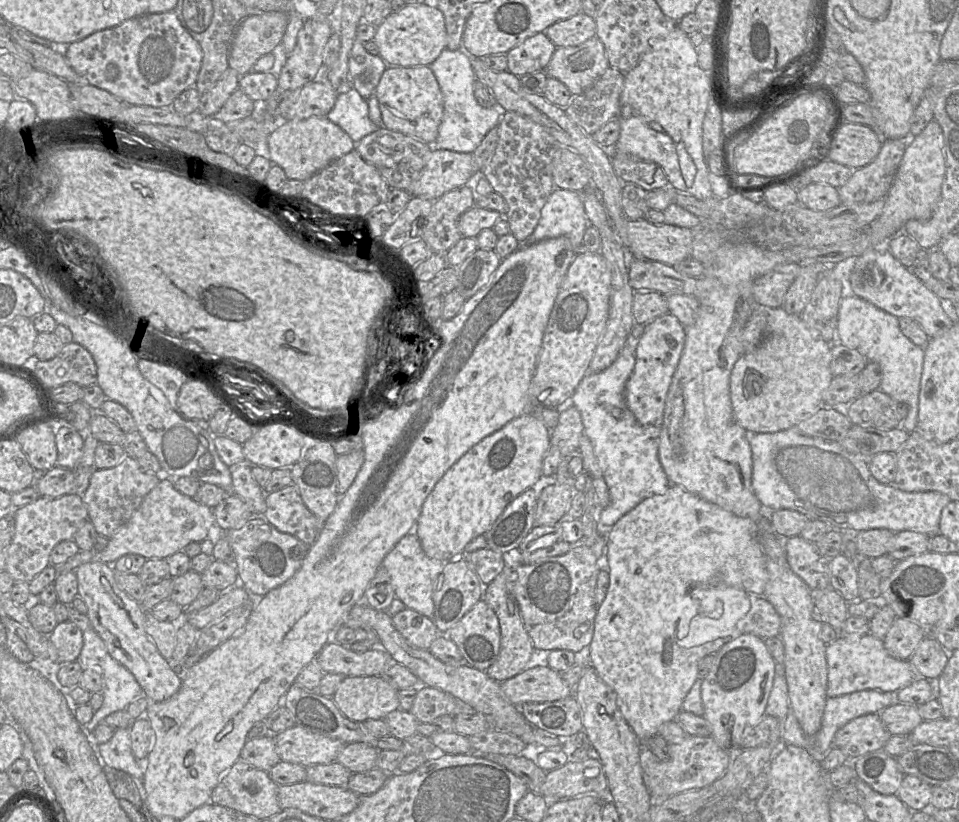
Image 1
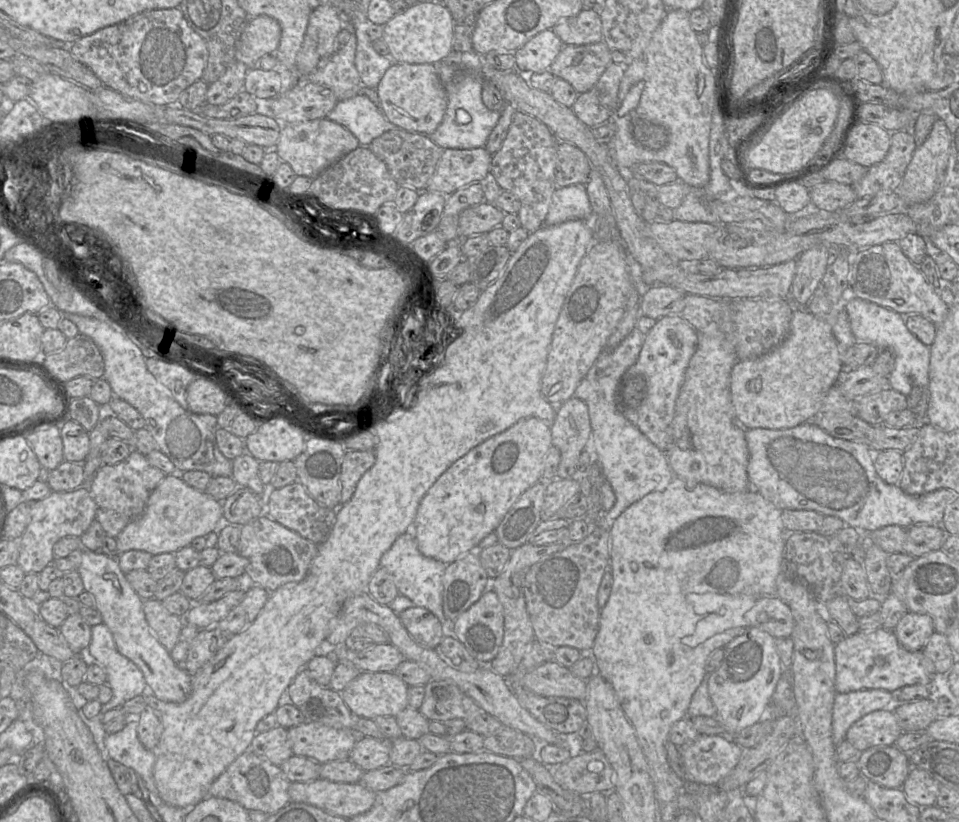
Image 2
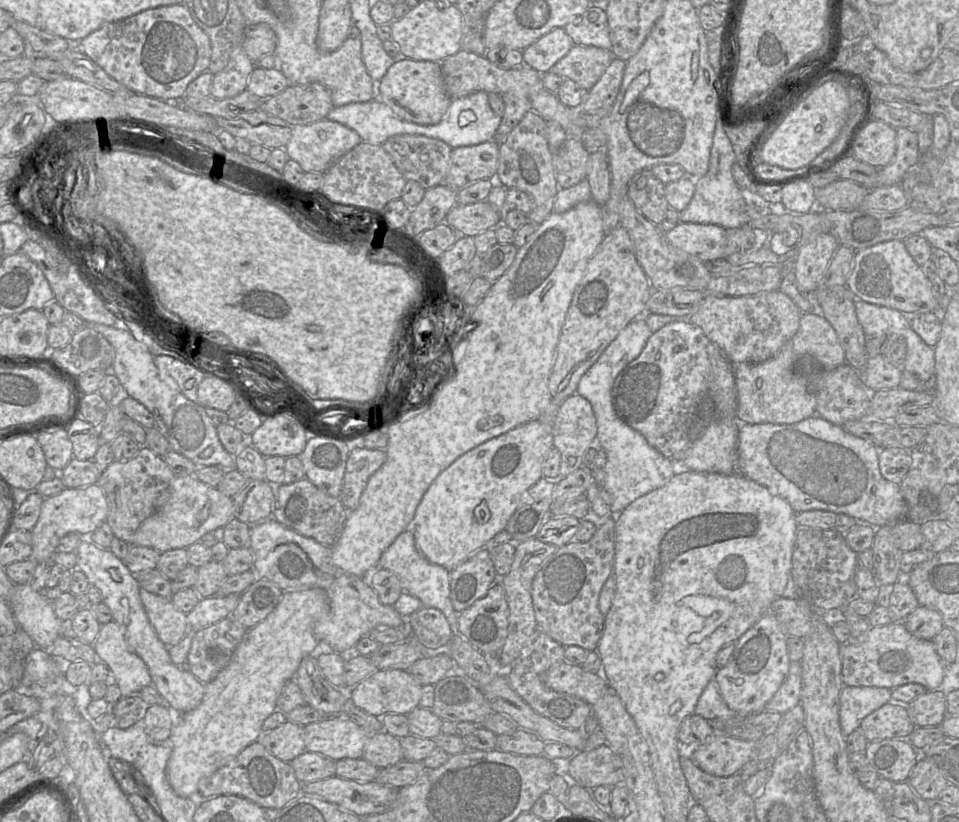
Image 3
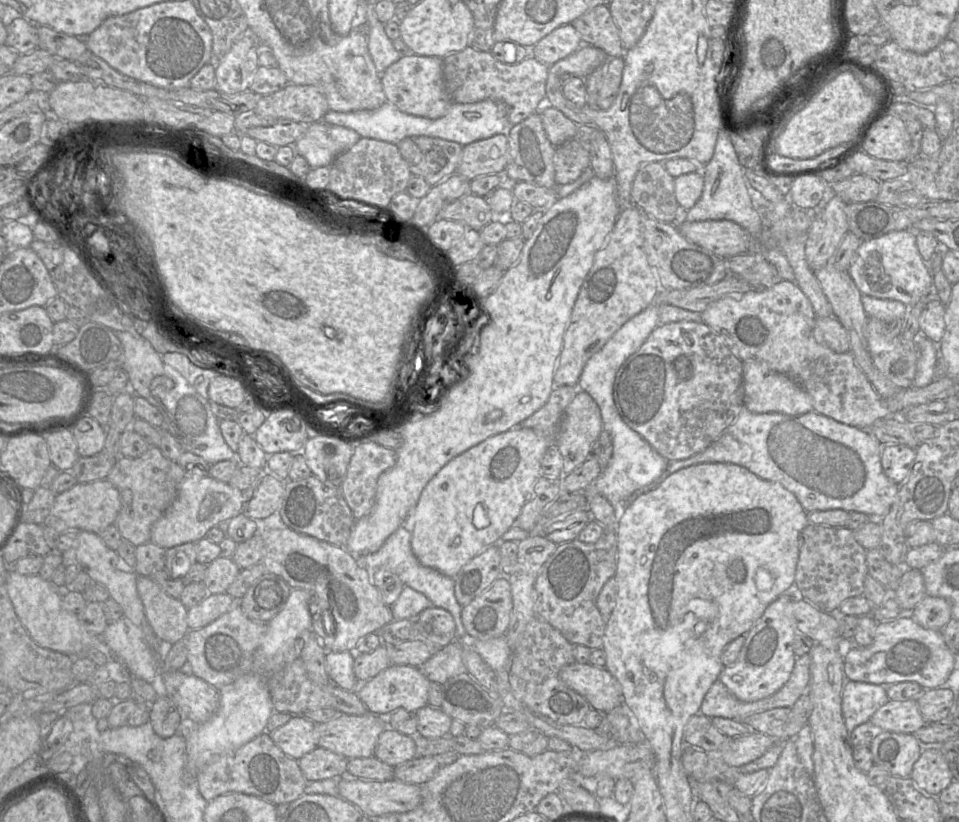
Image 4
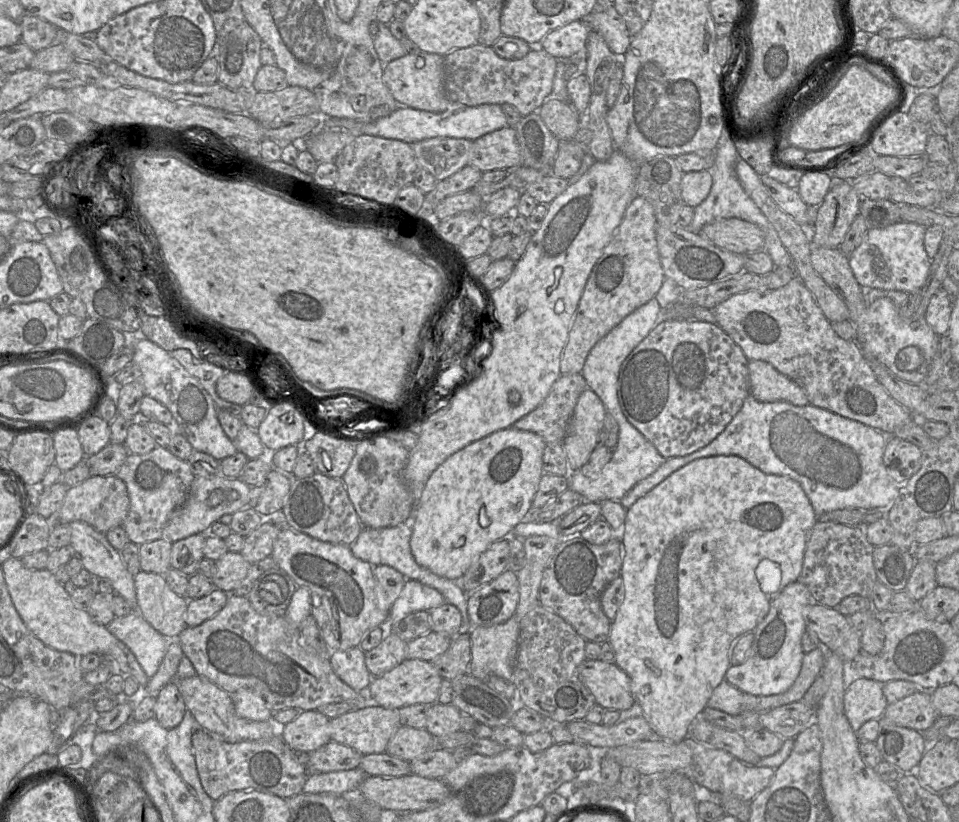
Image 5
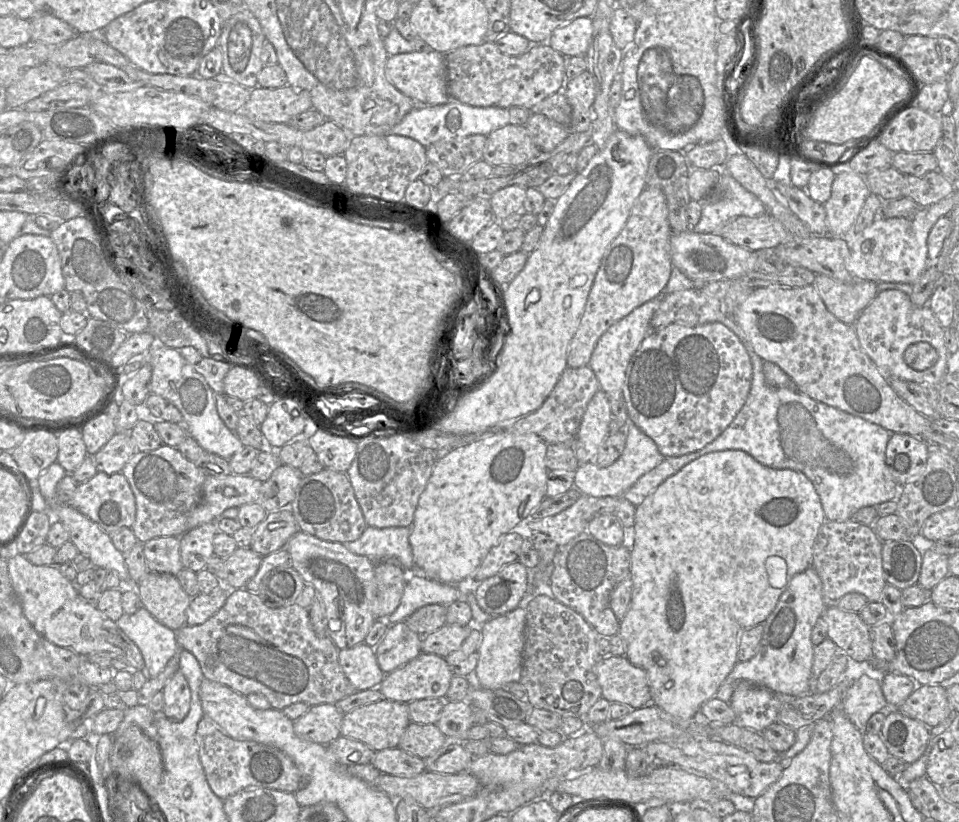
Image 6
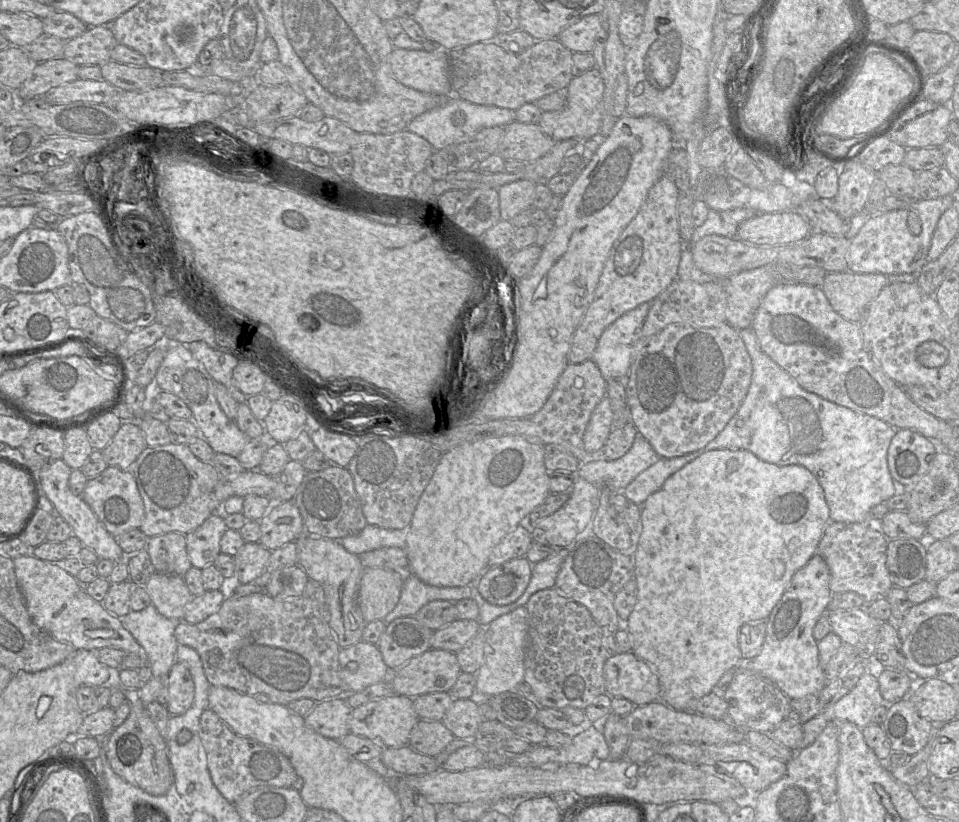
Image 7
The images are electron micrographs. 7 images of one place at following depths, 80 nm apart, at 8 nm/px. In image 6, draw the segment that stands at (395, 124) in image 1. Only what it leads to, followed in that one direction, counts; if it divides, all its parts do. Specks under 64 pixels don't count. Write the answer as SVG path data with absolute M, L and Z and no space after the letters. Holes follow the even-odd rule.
M435 50L395 54L388 57L385 72L390 82L418 105L440 105L450 100L446 84L445 54Z

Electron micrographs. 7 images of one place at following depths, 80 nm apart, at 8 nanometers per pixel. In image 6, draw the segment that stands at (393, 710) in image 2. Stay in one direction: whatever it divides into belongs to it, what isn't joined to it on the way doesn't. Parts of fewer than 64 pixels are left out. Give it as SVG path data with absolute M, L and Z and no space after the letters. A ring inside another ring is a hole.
M420 653L385 675L379 685L383 698L410 703L422 699L444 699L453 674L439 655Z

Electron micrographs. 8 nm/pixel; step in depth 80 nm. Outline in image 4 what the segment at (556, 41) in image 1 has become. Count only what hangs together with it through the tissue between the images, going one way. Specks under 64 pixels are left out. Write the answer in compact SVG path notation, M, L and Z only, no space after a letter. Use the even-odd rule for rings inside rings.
M607 5L591 6L570 24L579 33L582 44L601 49L608 58L624 55L619 30Z

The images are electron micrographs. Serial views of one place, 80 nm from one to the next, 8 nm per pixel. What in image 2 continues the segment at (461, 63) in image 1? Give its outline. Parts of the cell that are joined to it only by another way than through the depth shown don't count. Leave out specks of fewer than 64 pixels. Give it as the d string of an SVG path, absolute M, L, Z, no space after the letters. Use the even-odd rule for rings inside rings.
M471 51L471 52L456 52L452 53L442 62L438 63L437 69L442 84L447 94L447 109L444 114L443 120L437 127L437 129L431 134L423 134L428 136L436 145L442 149L473 149L484 147L490 133L498 123L501 111L492 111L488 109L482 101L482 82L480 77L480 69L484 63L483 56ZM461 69L463 74L455 76L455 72Z

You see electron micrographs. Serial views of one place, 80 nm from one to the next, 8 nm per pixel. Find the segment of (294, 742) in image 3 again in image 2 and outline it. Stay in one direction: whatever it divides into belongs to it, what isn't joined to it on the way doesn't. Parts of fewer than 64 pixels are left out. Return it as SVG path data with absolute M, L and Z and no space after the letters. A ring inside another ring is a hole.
M277 726L267 732L256 734L248 751L280 766L293 756L288 729Z

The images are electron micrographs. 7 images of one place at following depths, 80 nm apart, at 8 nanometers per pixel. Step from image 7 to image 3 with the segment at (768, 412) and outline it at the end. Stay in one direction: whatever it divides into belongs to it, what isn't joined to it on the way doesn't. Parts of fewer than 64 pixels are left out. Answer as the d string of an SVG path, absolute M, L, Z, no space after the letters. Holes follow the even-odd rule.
M817 414L793 424L743 423L738 434L738 472L786 500L795 513L830 511L849 515L873 527L894 524L906 517L907 504L899 484L885 479L880 472L879 448Z

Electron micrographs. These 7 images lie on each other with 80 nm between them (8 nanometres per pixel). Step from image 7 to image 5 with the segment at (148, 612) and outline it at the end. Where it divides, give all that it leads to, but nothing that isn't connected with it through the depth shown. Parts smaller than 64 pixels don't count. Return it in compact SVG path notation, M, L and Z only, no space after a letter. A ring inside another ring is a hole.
M138 612L127 616L115 617L108 626L108 631L123 642L136 657L147 677L152 678L158 671L168 649L170 640L154 629Z

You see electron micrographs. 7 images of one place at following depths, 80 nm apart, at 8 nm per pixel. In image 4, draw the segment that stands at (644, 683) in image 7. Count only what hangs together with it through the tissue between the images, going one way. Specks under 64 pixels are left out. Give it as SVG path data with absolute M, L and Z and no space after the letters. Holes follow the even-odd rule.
M574 662L563 667L559 676L570 689L583 696L592 709L602 714L623 703L622 687L605 667Z

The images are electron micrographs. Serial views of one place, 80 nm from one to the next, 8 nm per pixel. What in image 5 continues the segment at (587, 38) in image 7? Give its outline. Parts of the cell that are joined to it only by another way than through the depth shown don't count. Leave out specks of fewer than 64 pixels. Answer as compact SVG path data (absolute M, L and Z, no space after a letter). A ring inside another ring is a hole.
M576 20L549 32L539 44L529 44L531 50L544 50L558 60L579 58L586 47L590 28L585 20Z

